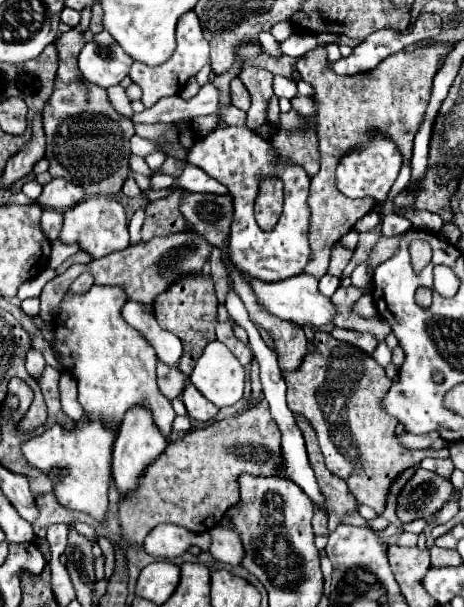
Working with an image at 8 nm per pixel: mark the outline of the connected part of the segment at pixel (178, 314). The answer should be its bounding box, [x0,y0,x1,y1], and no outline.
[153,277,217,375]

